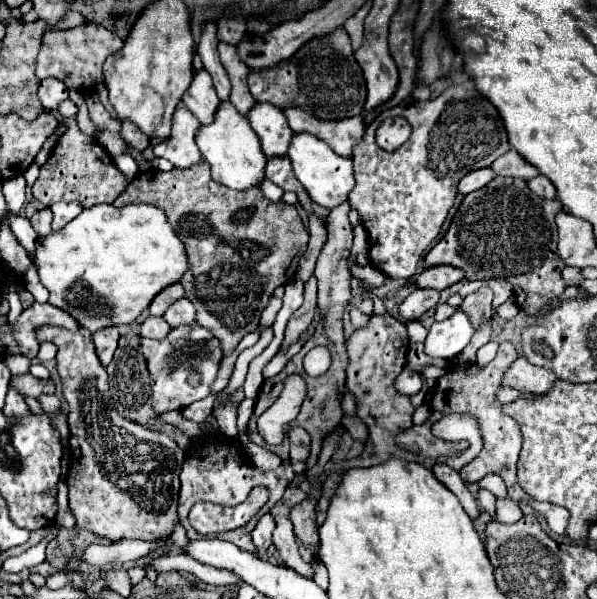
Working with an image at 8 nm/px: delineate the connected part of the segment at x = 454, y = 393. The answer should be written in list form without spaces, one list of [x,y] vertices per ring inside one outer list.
[[[502,343],[498,349],[498,355],[484,367],[480,365],[470,365],[468,369],[456,369],[452,367],[444,377],[438,379],[438,387],[436,387],[436,395],[432,399],[432,415],[430,415],[430,425],[434,425],[436,421],[440,421],[446,413],[468,413],[478,421],[480,427],[480,435],[484,441],[484,447],[480,451],[480,457],[476,457],[472,463],[468,463],[462,469],[462,481],[464,483],[478,483],[482,477],[486,477],[488,473],[496,473],[504,479],[506,487],[508,487],[508,497],[516,503],[524,501],[528,503],[532,509],[536,509],[538,513],[542,513],[550,525],[550,529],[556,535],[564,535],[566,533],[566,525],[568,525],[568,513],[562,507],[556,507],[552,503],[536,503],[532,501],[522,487],[518,485],[516,479],[516,461],[518,461],[518,453],[522,449],[522,433],[518,429],[518,423],[506,415],[502,415],[502,405],[496,401],[496,391],[502,387],[502,373],[508,369],[508,365],[518,357],[514,345],[510,343]]]

